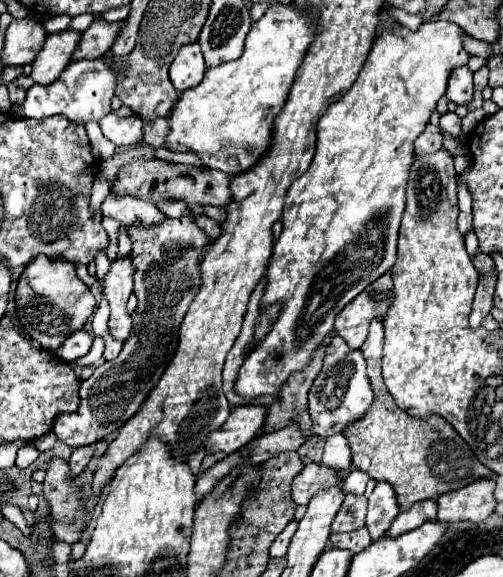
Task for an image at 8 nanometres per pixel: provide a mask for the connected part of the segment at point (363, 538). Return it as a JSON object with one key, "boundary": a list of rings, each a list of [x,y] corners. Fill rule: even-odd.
{"boundary":[[[359,529],[355,533],[343,533],[343,535],[331,535],[331,545],[339,549],[349,549],[351,553],[359,553],[359,549],[365,549],[371,543],[371,537],[367,529]]]}

